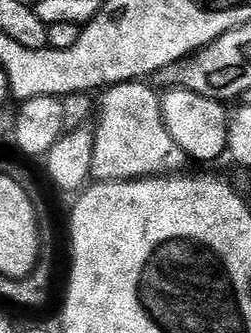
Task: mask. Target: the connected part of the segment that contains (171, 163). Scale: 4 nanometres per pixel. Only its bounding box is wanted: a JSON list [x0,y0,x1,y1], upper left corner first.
[92,81,182,180]

